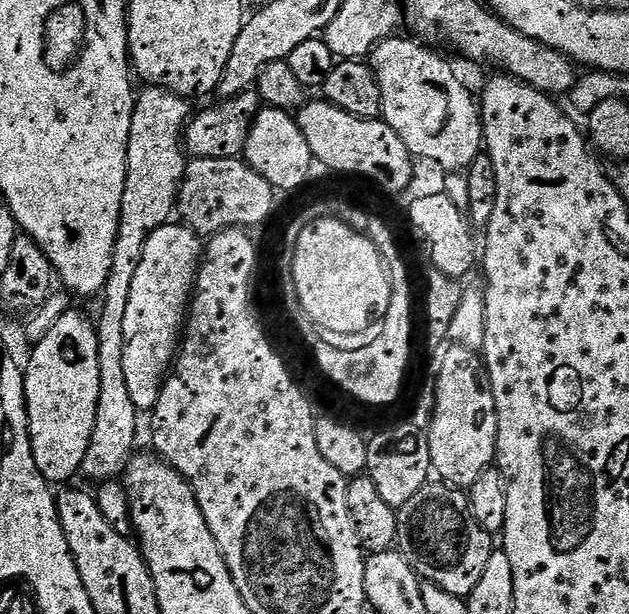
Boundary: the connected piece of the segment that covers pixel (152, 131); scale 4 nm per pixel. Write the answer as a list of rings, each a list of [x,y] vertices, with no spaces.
[[[151,85],[136,95],[136,108],[130,121],[128,164],[126,165],[126,189],[122,193],[118,237],[114,241],[114,257],[110,263],[110,277],[102,292],[104,308],[100,320],[94,326],[98,337],[98,369],[102,385],[98,393],[98,409],[94,417],[94,433],[90,437],[90,449],[80,470],[83,478],[100,483],[103,479],[123,476],[124,469],[136,447],[136,418],[138,412],[126,386],[126,372],[122,370],[122,349],[126,345],[126,305],[130,301],[130,288],[138,273],[146,241],[150,233],[163,227],[173,218],[178,207],[180,186],[184,180],[186,152],[184,128],[193,114],[193,104],[161,87]]]

